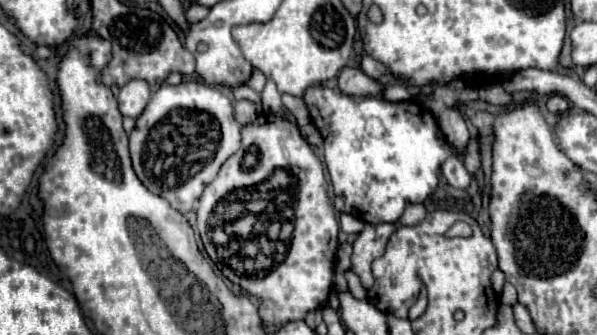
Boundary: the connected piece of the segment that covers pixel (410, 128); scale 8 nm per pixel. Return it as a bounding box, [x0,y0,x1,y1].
[304,86,482,224]

